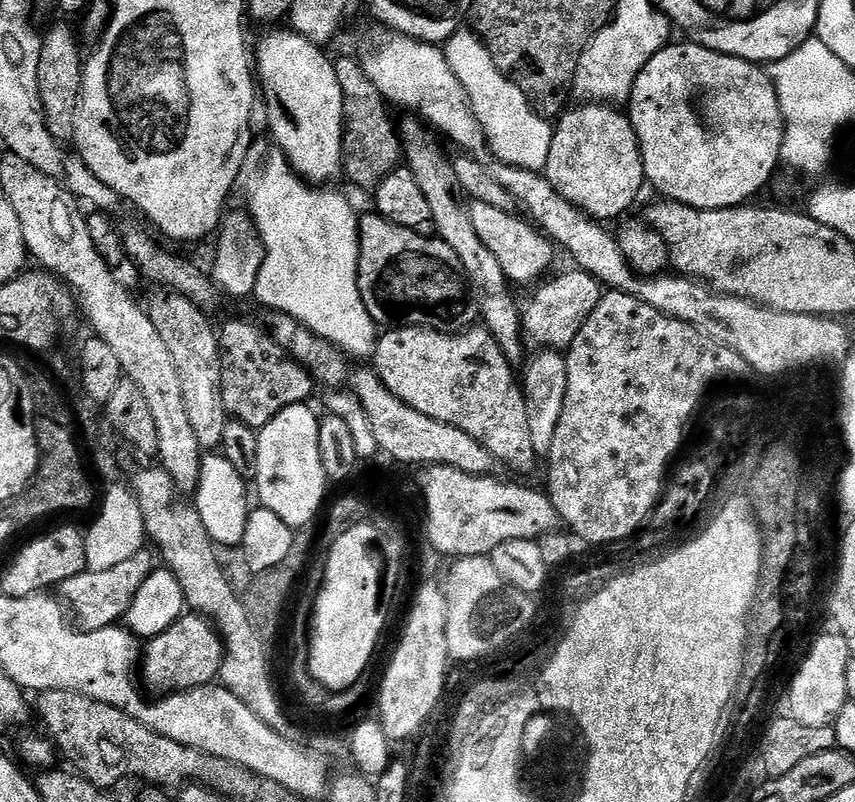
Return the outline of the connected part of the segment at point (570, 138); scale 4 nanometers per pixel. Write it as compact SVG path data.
M584 102L576 107L580 108L569 107L555 125L550 142L550 158L544 172L550 186L554 186L554 190L558 190L558 194L562 194L562 198L566 198L566 202L570 202L580 212L585 212L597 222L619 221L628 214L623 212L631 210L640 191L646 188L640 143L634 134L632 119L616 106Z

